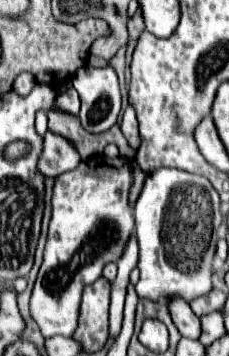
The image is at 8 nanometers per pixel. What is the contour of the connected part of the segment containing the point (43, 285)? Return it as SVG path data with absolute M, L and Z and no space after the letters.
M97 155L91 159L81 161L79 169L73 169L55 181L53 189L53 215L49 223L49 237L47 237L47 247L45 247L45 257L43 265L39 269L33 295L31 295L31 315L37 321L43 337L73 337L77 329L77 317L79 317L79 305L81 305L81 293L83 287L97 281L101 277L101 271L105 263L115 263L123 249L127 239L133 233L133 209L127 201L131 185L131 165L123 157L105 157Z

